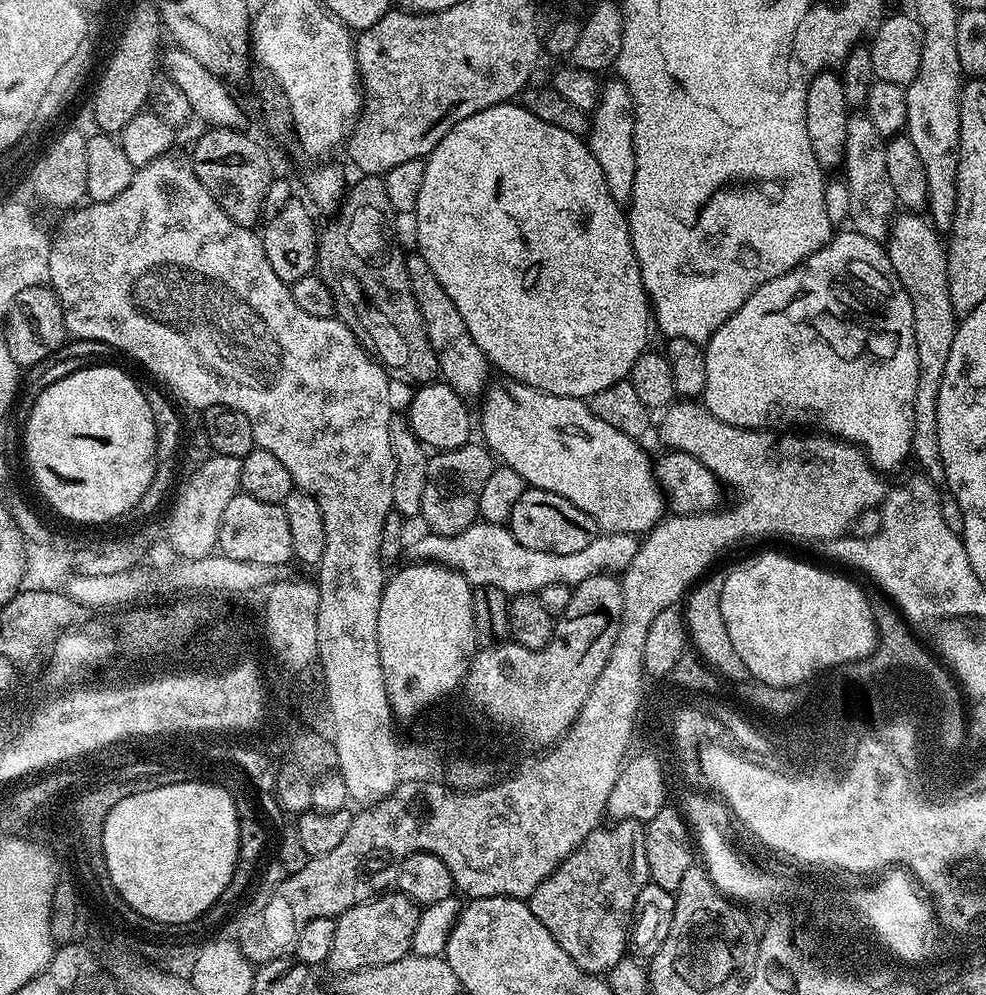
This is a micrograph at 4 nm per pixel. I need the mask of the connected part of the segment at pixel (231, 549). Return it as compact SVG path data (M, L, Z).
M238 494L230 498L226 511L222 513L219 551L225 556L246 563L287 564L293 559L290 546L290 525L286 523L286 510L283 504L258 502Z

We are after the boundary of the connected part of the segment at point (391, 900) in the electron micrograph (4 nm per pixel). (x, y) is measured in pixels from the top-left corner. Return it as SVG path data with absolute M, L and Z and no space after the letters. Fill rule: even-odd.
M389 890L372 899L356 904L342 915L335 917L334 942L330 945L330 952L326 961L327 967L332 967L337 974L362 970L366 966L382 966L386 962L398 962L398 958L409 955L412 950L414 926L420 917L420 908L404 896L399 890Z

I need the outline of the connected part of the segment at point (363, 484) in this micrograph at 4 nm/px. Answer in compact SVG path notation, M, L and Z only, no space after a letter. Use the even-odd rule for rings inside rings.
M176 154L159 156L144 168L136 169L136 177L122 194L118 194L118 198L97 204L85 203L69 216L72 217L61 226L60 233L51 237L48 271L50 287L59 298L64 311L67 335L77 341L100 341L116 352L118 350L133 356L138 363L144 364L150 375L161 380L159 383L177 401L185 400L192 408L203 410L221 404L242 410L242 414L250 418L256 447L274 454L274 458L278 458L278 462L282 462L282 466L290 470L293 485L299 491L314 497L318 502L318 510L322 510L322 522L326 522L328 556L322 554L318 565L318 587L324 594L324 604L368 604L368 612L364 612L364 628L368 628L368 636L378 638L378 606L386 583L386 572L380 569L382 561L379 543L382 542L382 522L386 522L386 514L393 511L391 490L395 476L394 453L390 442L390 420L394 415L392 384L388 381L390 376L384 365L370 355L369 349L361 343L357 333L343 320L315 317L298 306L292 297L291 287L284 284L278 274L274 274L270 258L266 258L263 239L253 229L238 226L238 222L234 222L234 218L230 218L226 210L220 208L219 202L212 195L212 189L202 186L187 159L179 160Z

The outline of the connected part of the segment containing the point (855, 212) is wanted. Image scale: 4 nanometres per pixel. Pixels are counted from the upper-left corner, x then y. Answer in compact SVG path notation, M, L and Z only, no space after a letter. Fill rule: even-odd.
M849 115L846 122L846 146L842 165L842 174L850 190L848 220L855 231L861 232L866 238L881 242L887 241L893 219L898 212L894 186L890 186L890 178L886 171L885 143L885 137L880 136L878 130L874 130L868 116Z

